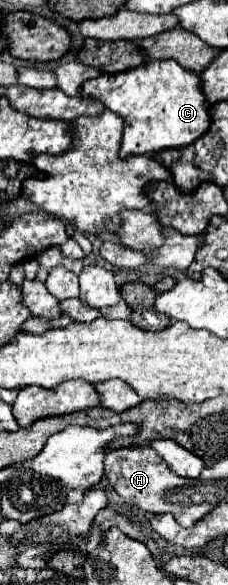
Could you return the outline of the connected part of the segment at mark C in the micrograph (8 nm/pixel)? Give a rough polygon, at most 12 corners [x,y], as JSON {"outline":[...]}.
{"outline":[[151,60],[87,80],[125,118],[121,156],[207,132],[199,74]]}

